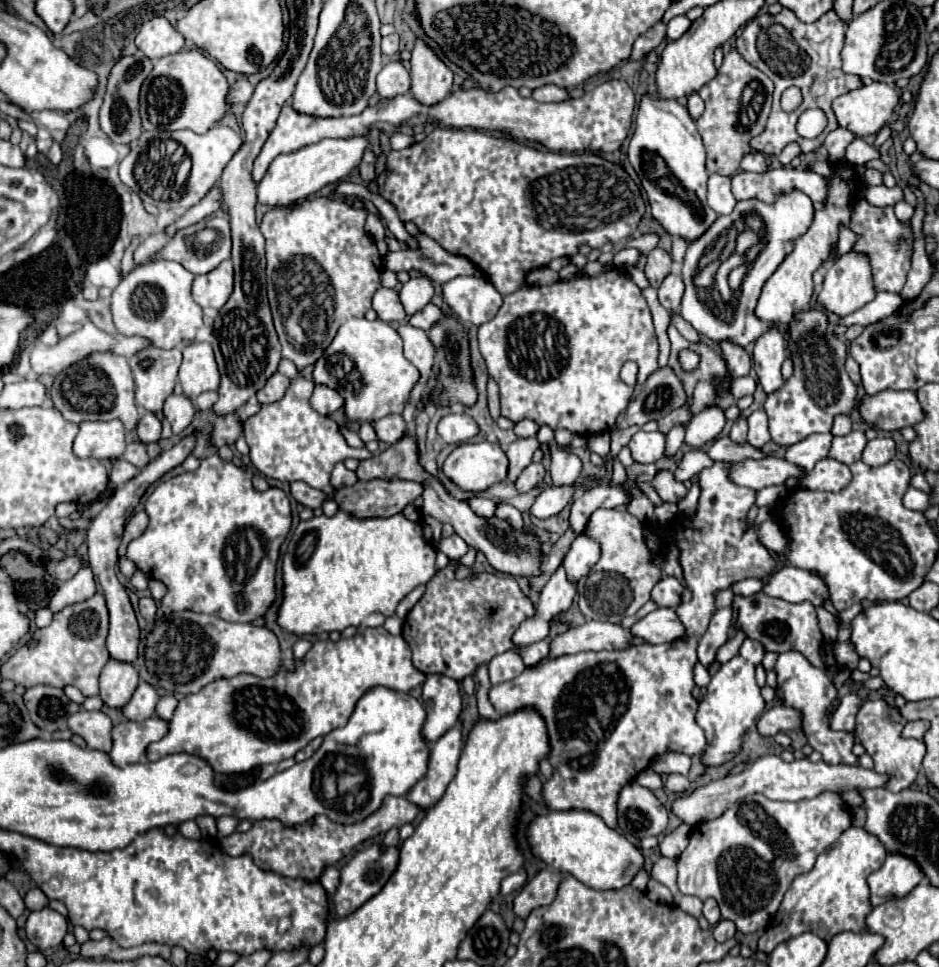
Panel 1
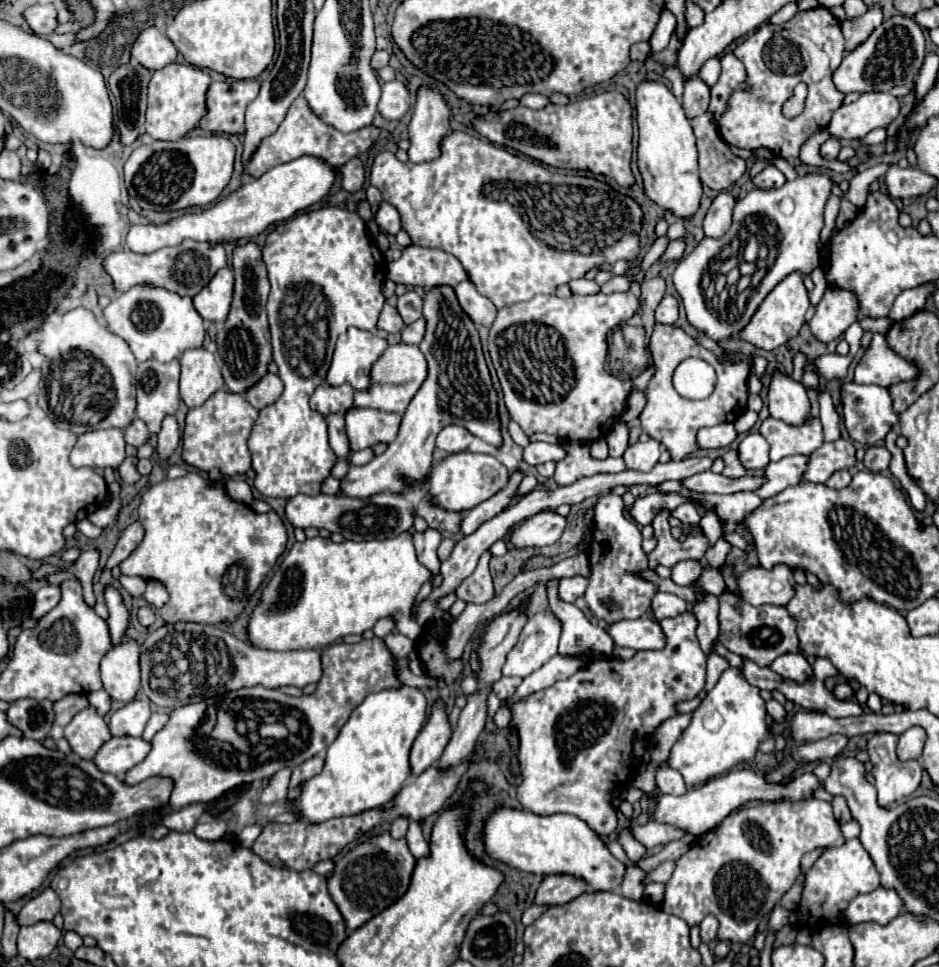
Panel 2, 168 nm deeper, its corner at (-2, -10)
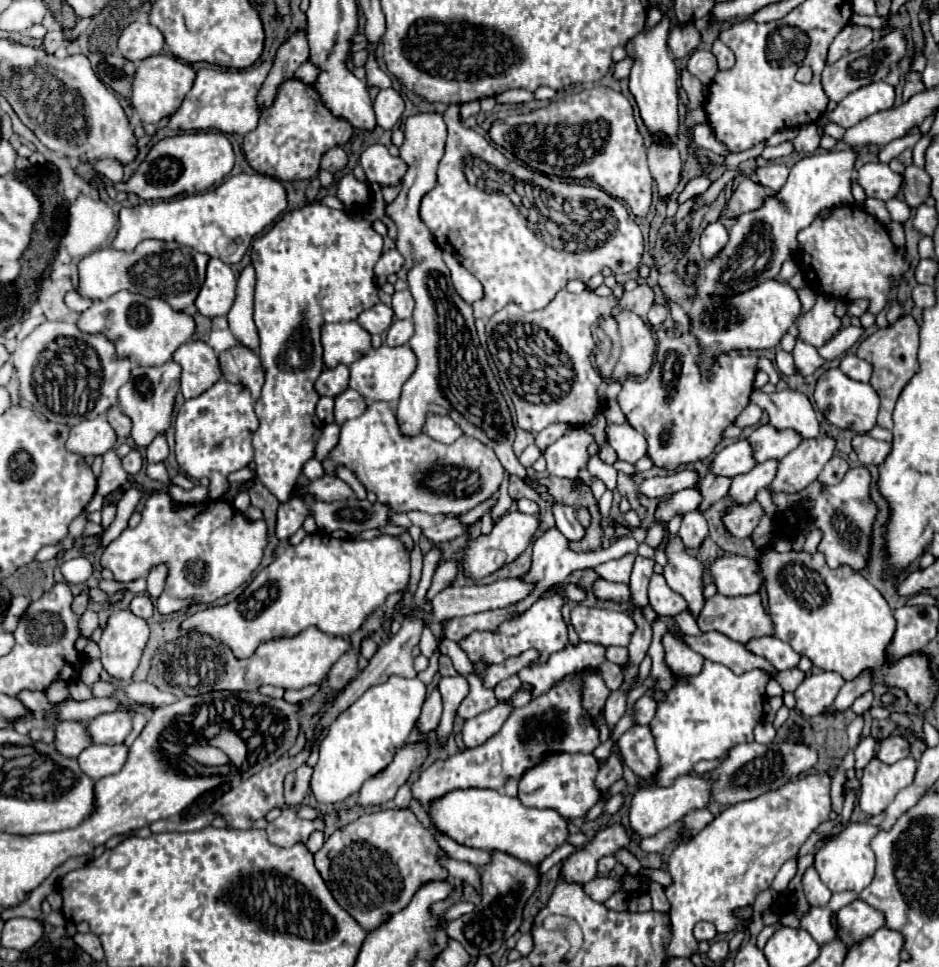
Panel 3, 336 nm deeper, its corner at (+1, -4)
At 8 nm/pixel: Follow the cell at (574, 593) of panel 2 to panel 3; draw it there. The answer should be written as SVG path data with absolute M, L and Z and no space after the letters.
M560 592L540 598L524 614L520 614L520 618L512 618L512 620L500 624L500 630L496 630L496 632L476 632L476 634L468 636L464 642L460 642L460 646L466 650L470 662L484 660L488 664L500 664L510 656L536 648L540 652L540 660L536 664L542 664L548 660L548 656L552 652L558 652L568 644L568 632L566 632L566 624L562 620L562 606L566 604L564 600L566 598Z

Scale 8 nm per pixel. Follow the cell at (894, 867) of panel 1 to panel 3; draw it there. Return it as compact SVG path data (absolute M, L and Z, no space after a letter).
M854 900L838 912L838 926L840 926L838 934L848 946L856 940L864 940L866 936L874 934L884 924L886 924L884 912L876 910L864 900Z

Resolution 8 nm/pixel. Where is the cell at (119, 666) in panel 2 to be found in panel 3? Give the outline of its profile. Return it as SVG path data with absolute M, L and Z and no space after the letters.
M116 610L102 632L98 642L102 650L104 670L122 682L128 682L142 658L142 650L148 642L148 624L136 618L130 610Z

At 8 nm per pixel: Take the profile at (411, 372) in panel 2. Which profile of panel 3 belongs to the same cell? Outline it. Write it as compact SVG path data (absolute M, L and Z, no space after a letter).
M382 344L380 348L376 348L372 352L372 356L366 354L364 358L358 358L350 366L350 388L360 392L370 402L376 402L376 400L398 402L402 386L414 374L414 370L416 370L416 354L412 352L412 348L408 344L404 344L404 346Z

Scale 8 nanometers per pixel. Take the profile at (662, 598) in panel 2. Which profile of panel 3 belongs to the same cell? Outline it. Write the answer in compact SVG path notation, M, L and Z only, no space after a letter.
M654 574L650 578L648 598L650 598L652 610L656 614L660 614L660 616L676 616L676 614L680 614L680 612L684 612L688 608L684 598L668 588L662 574Z

